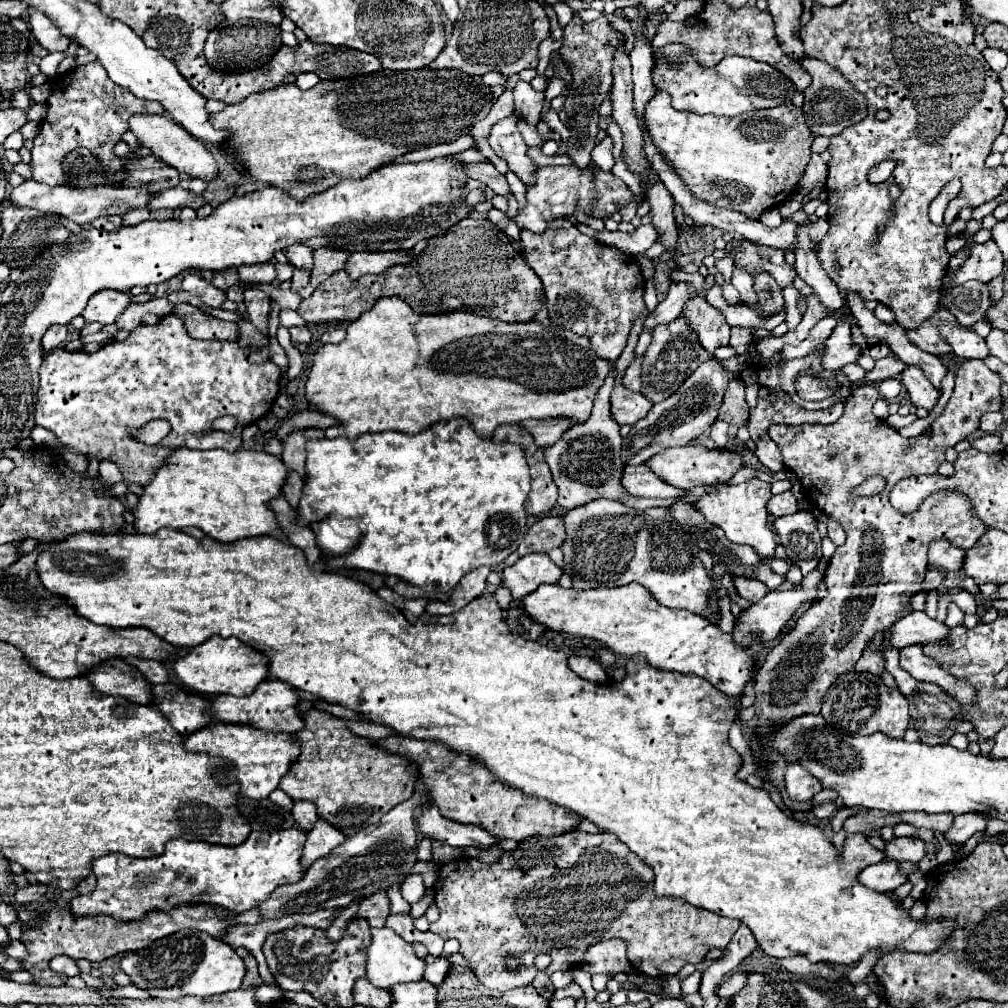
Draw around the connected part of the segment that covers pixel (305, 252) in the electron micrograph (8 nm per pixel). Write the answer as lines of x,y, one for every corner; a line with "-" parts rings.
294,244
294,246
288,246
282,250
286,254
286,258
290,260
292,266
296,268
302,268
302,270
312,270
312,254
314,250
304,246
304,244

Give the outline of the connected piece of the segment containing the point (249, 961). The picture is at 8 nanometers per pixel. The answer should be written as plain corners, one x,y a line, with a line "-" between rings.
248,956
244,958
244,964
246,964
246,976
244,976
244,986
260,986
264,984
260,974
258,974
258,964
254,960
254,956

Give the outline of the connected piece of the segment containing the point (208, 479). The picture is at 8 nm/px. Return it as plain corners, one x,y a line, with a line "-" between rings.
180,448
164,462
154,480
144,486
144,494
136,510
132,510
134,526
140,534
154,534
160,528
182,530
196,526
220,542
270,534
278,528
278,520
268,508
268,500
282,494
288,472
288,466
268,452

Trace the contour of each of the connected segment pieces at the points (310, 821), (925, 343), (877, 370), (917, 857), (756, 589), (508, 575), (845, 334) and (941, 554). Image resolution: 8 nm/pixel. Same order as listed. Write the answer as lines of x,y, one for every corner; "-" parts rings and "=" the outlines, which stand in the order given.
294,802
294,808
292,808
292,816
294,820
298,822
298,826
304,830
304,832
310,832
318,820
316,816
316,806
312,802
=
940,308
932,318
924,320
924,324
920,324
920,328
916,328
916,330
906,330
904,328
904,334
908,336
908,340
912,340
912,344
916,344
924,352
930,352
930,354
936,354
936,356
948,354
948,352
952,352
952,348
942,340
942,336
936,330
940,320
956,322
954,316
948,310
=
890,354
890,356
886,356
886,358
876,360
874,370
866,372
866,374
864,374
864,380
866,380
866,382
882,382
882,380
888,380
888,378
896,378
896,376
902,374
902,368
904,368
904,366
906,366
906,364
904,364
898,356
=
894,838
886,842
886,856
892,860
920,862
926,854
926,844
920,838
=
734,578
734,586
736,586
738,594
752,604
760,602
768,594
768,588
764,588
764,584
760,584
760,580
752,580
752,578
=
528,554
522,556
514,566
506,566
502,570
502,586
512,592
514,600
520,600
544,582
556,584
560,576
560,566
556,566
548,554
=
852,320
848,322
838,322
834,328
832,336
826,342
826,348
820,358
822,370
838,370
850,362
856,362
860,356
860,346
850,342
850,330
852,330
=
934,540
930,544
930,550
928,550
928,568
932,570
938,570
938,572
958,572
960,566
962,566
962,560
964,560
964,550
952,546
948,540

